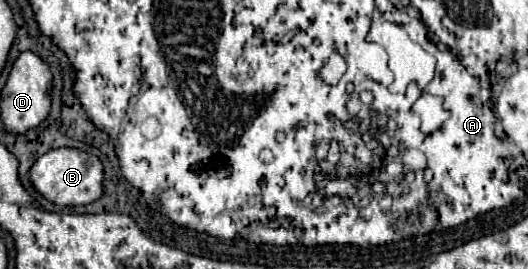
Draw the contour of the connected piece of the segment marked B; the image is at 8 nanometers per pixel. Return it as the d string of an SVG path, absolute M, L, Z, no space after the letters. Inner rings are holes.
M53 149L41 155L29 169L29 177L35 191L59 207L87 205L97 201L103 193L103 167L99 159L77 149Z

